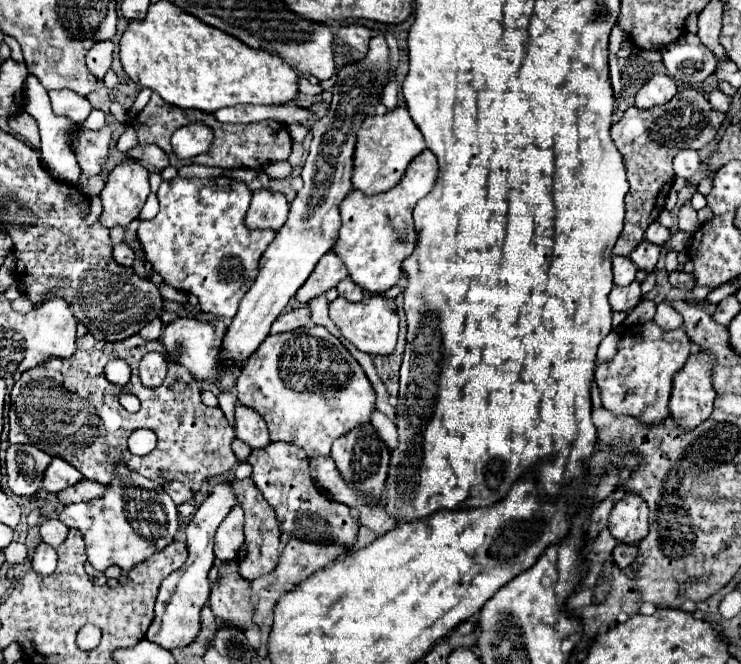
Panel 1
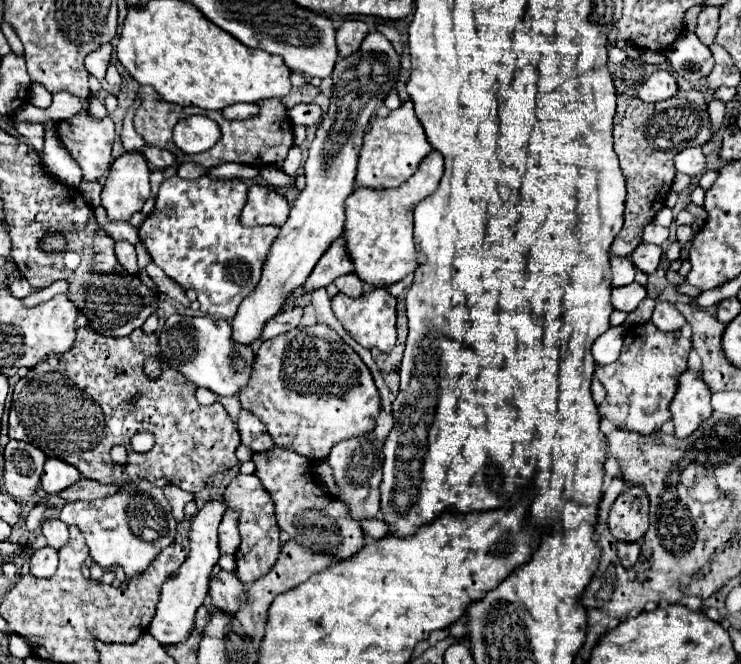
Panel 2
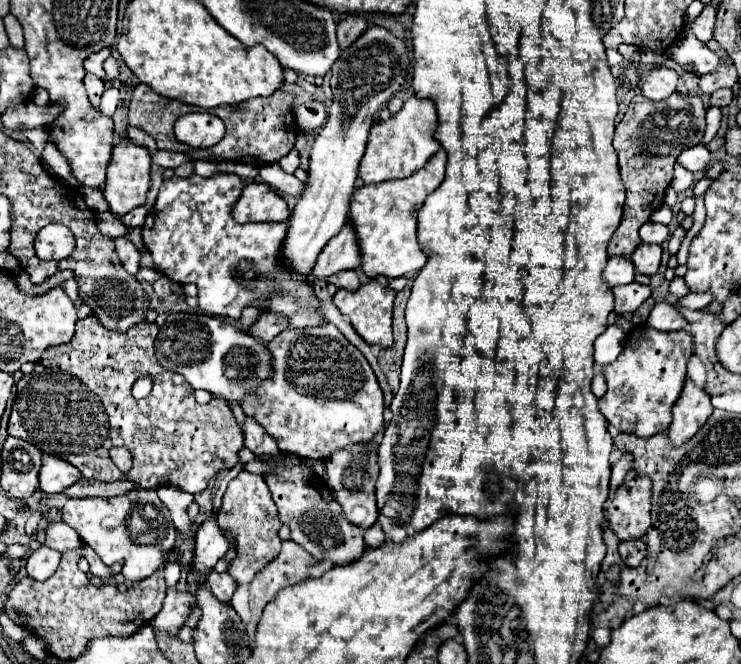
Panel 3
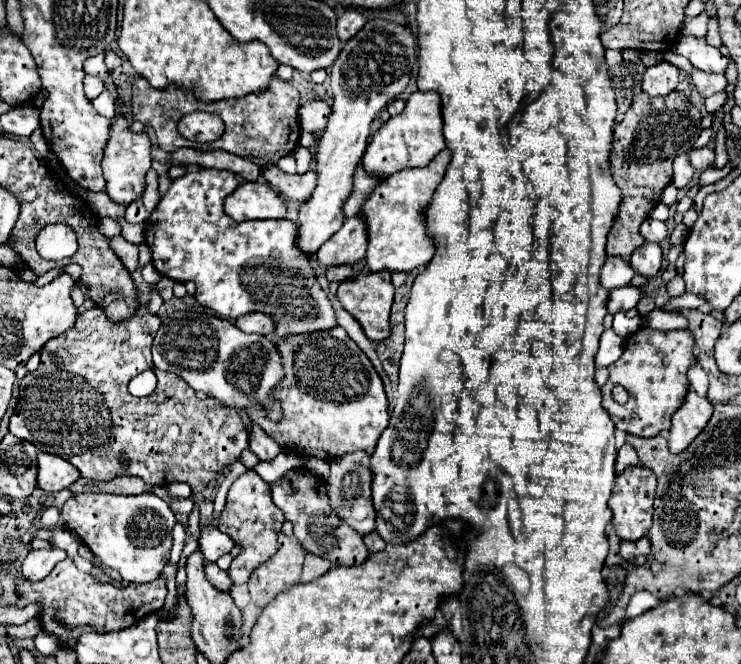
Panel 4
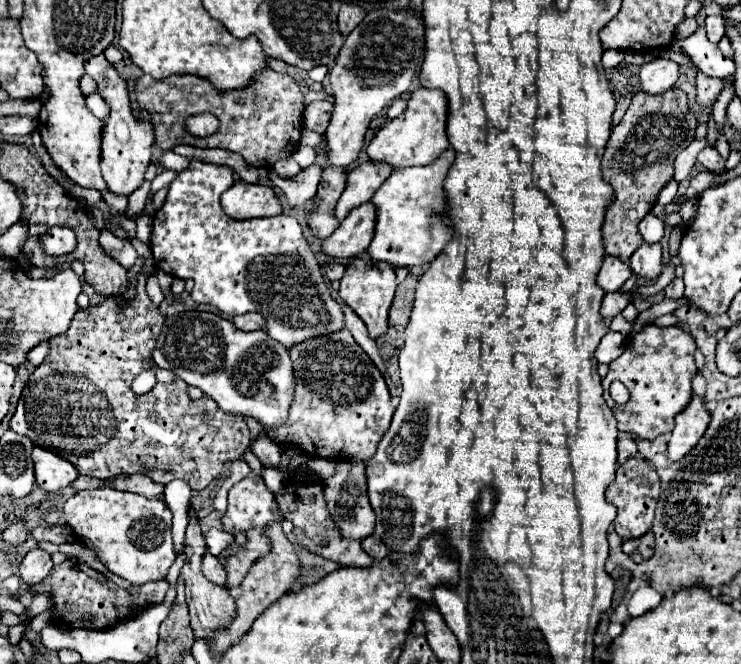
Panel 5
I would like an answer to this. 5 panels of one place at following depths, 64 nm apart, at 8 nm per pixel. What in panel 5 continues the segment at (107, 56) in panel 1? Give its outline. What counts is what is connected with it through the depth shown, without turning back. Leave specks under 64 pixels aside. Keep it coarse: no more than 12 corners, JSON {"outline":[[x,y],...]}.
{"outline":[[104,54],[84,64],[110,104],[102,176],[130,196],[152,162],[152,124],[134,118],[126,82]]}

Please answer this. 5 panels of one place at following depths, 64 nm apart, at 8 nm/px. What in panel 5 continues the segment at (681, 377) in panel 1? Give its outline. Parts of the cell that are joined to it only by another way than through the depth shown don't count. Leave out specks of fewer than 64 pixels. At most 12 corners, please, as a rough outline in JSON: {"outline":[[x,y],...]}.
{"outline":[[692,396],[674,418],[670,460],[686,456],[710,424],[704,400]]}

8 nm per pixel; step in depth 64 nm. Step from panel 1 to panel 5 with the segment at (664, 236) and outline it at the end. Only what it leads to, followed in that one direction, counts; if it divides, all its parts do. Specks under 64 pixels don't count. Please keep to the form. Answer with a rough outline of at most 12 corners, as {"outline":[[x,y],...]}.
{"outline":[[654,214],[640,222],[638,230],[644,242],[660,242],[664,222]]}

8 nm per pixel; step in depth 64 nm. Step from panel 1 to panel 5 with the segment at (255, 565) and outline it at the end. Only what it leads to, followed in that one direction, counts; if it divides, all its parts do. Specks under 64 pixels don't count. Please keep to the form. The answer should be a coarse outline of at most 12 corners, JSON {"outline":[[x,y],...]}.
{"outline":[[250,472],[228,494],[222,528],[246,534],[226,562],[228,584],[272,550],[266,528],[282,512],[264,480]]}

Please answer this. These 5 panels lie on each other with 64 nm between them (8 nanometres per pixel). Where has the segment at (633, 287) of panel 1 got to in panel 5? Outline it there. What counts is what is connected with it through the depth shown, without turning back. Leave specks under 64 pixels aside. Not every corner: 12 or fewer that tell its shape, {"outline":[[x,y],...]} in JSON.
{"outline":[[630,292],[606,294],[602,318],[614,318],[628,304]]}

